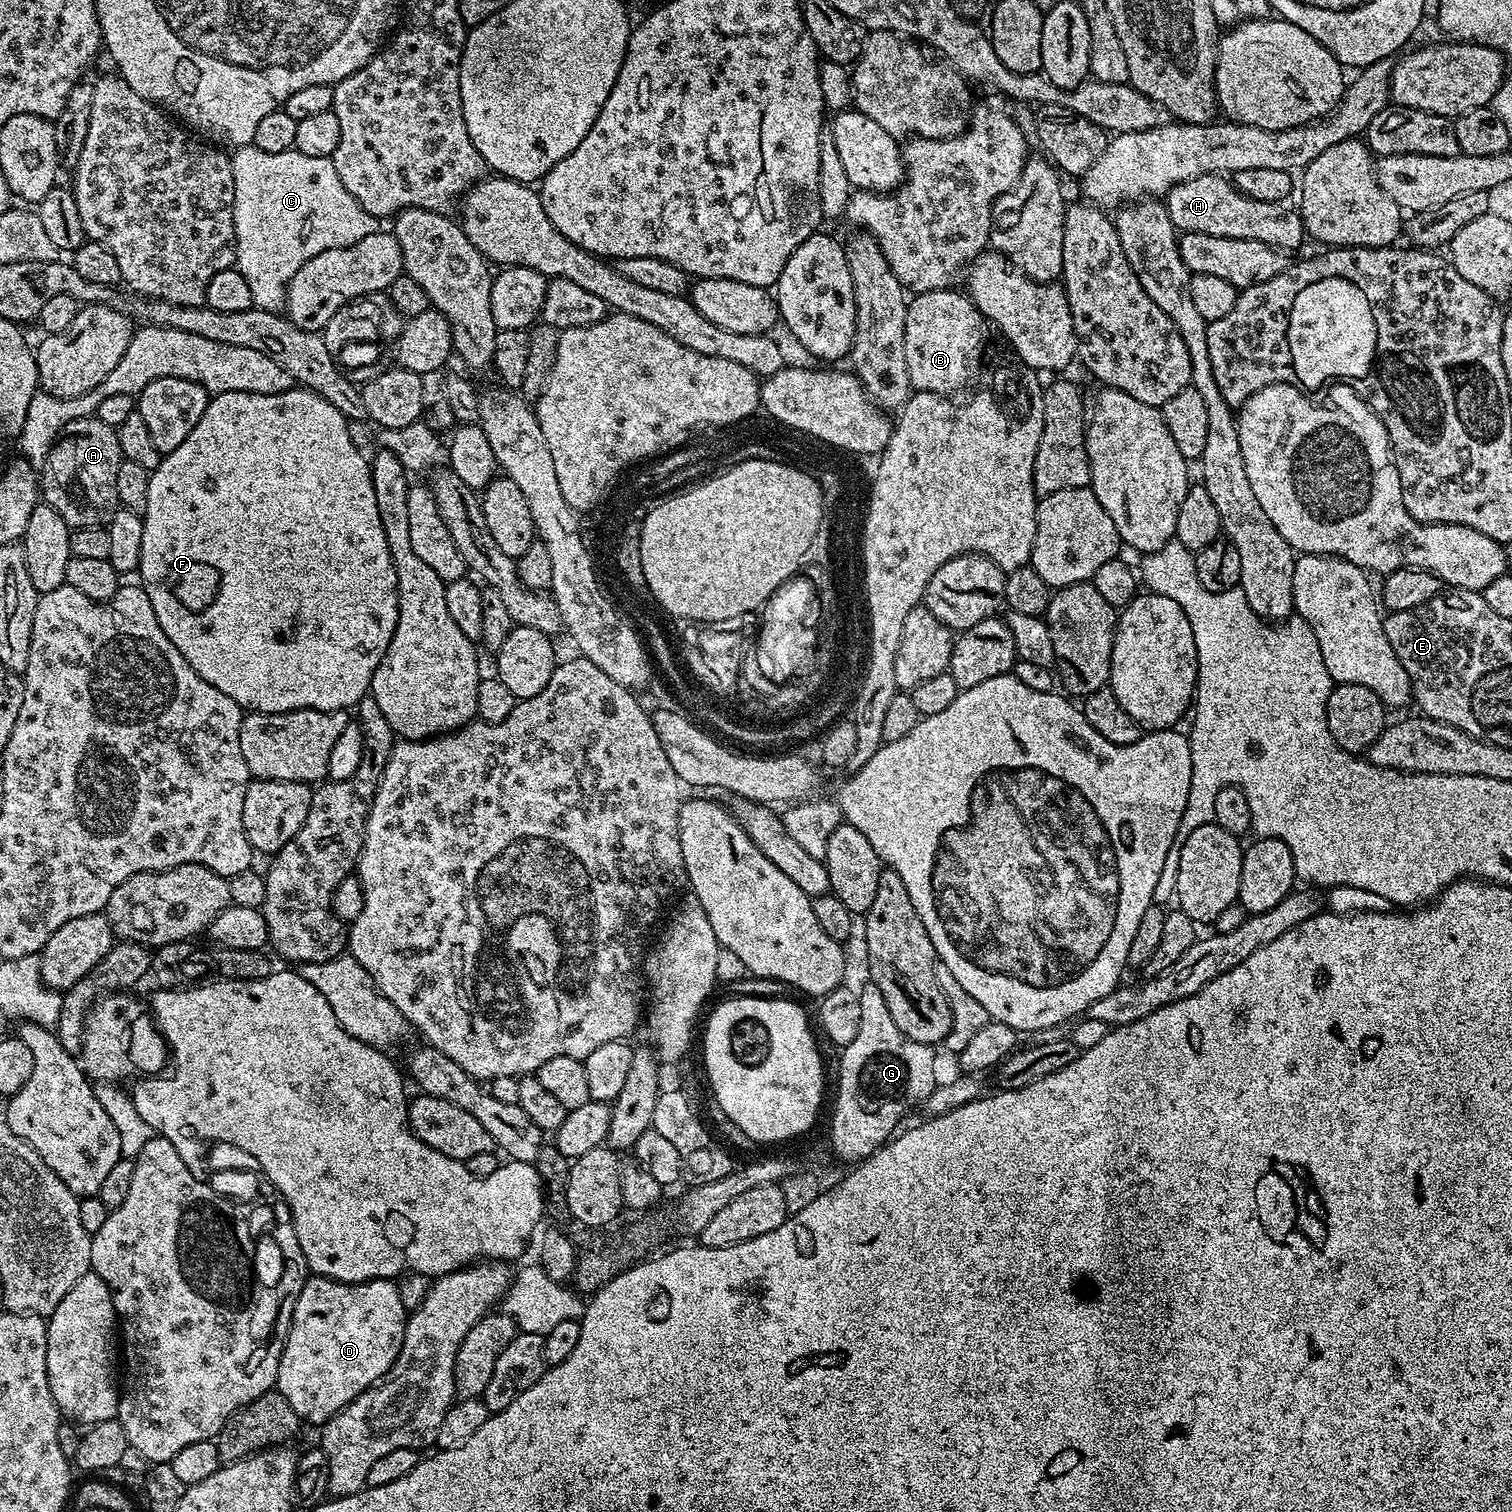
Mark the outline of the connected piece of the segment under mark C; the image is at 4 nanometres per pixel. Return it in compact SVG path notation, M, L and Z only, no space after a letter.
M251 146L235 149L231 153L234 170L234 230L236 231L235 267L250 286L250 298L255 307L275 312L284 307L284 290L290 278L305 262L326 250L354 246L378 230L377 217L371 216L342 186L338 170L330 158L306 158L298 151L266 154Z

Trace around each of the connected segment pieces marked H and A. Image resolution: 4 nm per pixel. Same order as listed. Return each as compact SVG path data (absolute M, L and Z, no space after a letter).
M1202 174L1174 186L1166 197L1166 207L1170 222L1180 232L1214 234L1218 238L1246 238L1250 242L1264 242L1285 254L1291 254L1306 240L1304 223L1295 207L1284 208L1288 206L1283 203L1271 204L1246 198L1224 174Z
M94 414L72 420L57 436L43 462L44 473L39 473L43 503L58 510L69 529L107 526L120 507L118 485L114 481L118 479L121 459L115 428L106 426Z

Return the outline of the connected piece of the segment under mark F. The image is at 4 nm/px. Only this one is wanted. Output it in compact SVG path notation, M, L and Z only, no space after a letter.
M293 386L290 390L279 392L278 394L254 394L253 392L218 392L209 399L206 410L202 418L198 418L198 426L186 434L186 442L178 446L173 452L167 453L161 459L157 468L151 469L150 478L150 498L146 502L146 510L143 512L144 529L142 530L142 558L138 569L139 583L142 585L144 593L150 598L150 606L154 606L154 614L158 614L158 626L178 646L178 654L190 662L190 666L210 686L222 690L226 698L234 698L234 702L239 704L241 709L253 712L293 712L299 708L313 708L319 712L342 712L352 710L359 705L363 696L369 695L374 670L380 668L382 658L387 654L390 642L394 638L394 630L398 626L400 611L398 610L398 574L394 570L394 562L390 554L390 546L386 542L386 530L382 530L382 518L378 514L378 498L376 497L376 487L372 481L372 466L369 457L354 446L350 438L348 429L349 421L339 410L326 398L322 398L316 392L309 392L303 386Z

